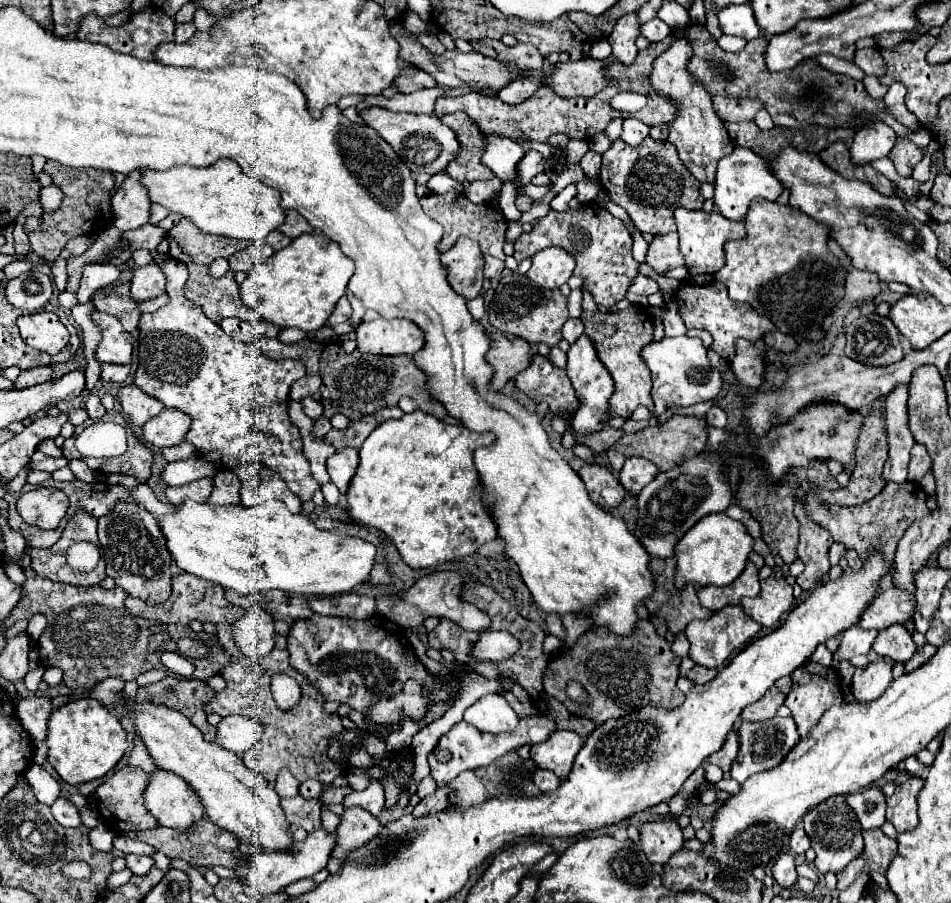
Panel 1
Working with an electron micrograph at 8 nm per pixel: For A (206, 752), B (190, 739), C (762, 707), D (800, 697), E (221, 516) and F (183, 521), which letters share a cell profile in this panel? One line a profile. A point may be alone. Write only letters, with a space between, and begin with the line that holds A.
A B
C
D
E F

